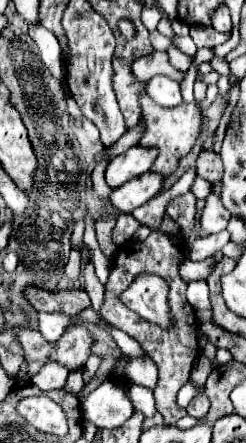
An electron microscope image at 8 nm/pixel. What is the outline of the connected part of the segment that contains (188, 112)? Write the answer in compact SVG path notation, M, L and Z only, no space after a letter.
M142 96L140 104L142 104L142 118L144 118L144 124L146 124L146 132L140 140L140 144L156 146L160 150L152 170L168 176L178 168L178 160L194 148L196 138L198 138L200 128L202 128L202 120L204 120L202 110L198 108L196 102L180 104L176 108L162 108L162 106L156 106L156 102L152 102L152 98L148 98L148 96Z

